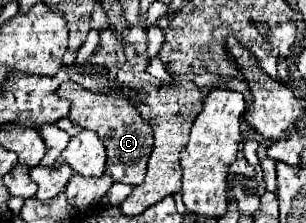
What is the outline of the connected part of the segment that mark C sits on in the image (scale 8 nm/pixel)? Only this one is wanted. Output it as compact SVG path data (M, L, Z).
M71 80L61 84L57 94L71 102L71 112L67 118L73 124L79 124L85 130L93 130L99 134L101 142L107 148L107 174L115 182L139 186L145 180L147 160L153 152L153 132L151 132L151 126L139 116L135 106L127 98L89 92Z

